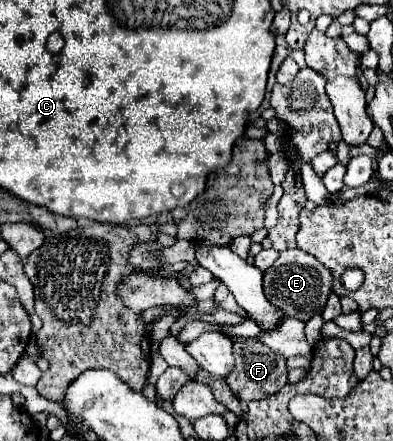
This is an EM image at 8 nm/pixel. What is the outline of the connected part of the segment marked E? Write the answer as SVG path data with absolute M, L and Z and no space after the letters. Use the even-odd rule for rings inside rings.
M301 248L285 250L279 254L277 262L269 270L265 270L263 290L267 300L273 306L277 306L281 312L307 322L309 318L321 314L321 310L325 308L325 302L333 290L333 272L321 266L317 258L313 258L311 254L305 254L305 250Z

